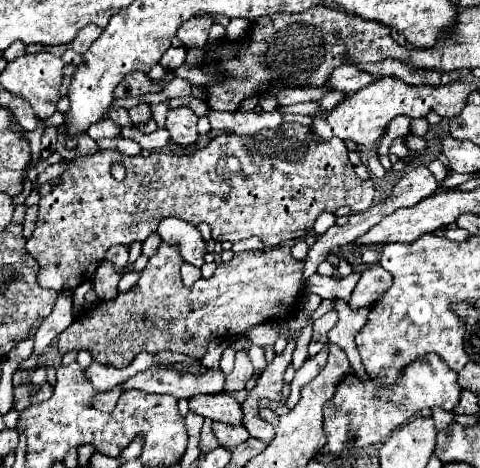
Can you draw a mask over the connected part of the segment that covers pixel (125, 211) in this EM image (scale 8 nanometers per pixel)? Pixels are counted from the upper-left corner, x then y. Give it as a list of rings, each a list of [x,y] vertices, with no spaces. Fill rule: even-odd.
[[[285,122],[285,124],[281,124],[279,128],[261,130],[261,132],[253,134],[253,136],[219,134],[219,136],[215,136],[205,148],[201,148],[201,150],[189,154],[189,156],[171,156],[171,154],[157,154],[157,152],[151,152],[151,156],[141,158],[141,156],[125,156],[125,154],[121,154],[121,152],[117,152],[117,150],[101,150],[101,152],[97,152],[97,154],[91,154],[91,156],[83,156],[83,158],[73,160],[73,164],[63,172],[61,184],[57,184],[57,186],[55,186],[47,196],[43,196],[41,202],[39,202],[39,212],[53,212],[53,220],[51,220],[51,216],[39,216],[39,220],[37,220],[37,226],[43,226],[43,228],[47,228],[47,230],[53,228],[53,256],[51,256],[51,242],[49,242],[49,246],[45,246],[45,242],[39,244],[39,246],[41,246],[41,286],[43,286],[43,288],[55,288],[57,292],[77,288],[79,284],[87,282],[87,280],[93,276],[93,272],[95,272],[97,266],[101,264],[105,252],[107,252],[113,244],[131,244],[133,240],[143,242],[151,232],[157,230],[159,220],[165,218],[165,216],[175,216],[175,218],[187,220],[187,222],[191,222],[191,224],[207,222],[207,224],[211,226],[211,236],[213,236],[213,240],[239,242],[239,240],[247,240],[247,238],[251,238],[251,236],[259,236],[259,238],[263,240],[263,244],[265,244],[267,248],[271,248],[271,246],[277,246],[279,242],[283,242],[283,240],[287,240],[287,238],[295,238],[295,236],[303,234],[305,230],[309,230],[321,212],[335,212],[335,210],[341,208],[341,206],[351,206],[353,212],[365,212],[369,206],[373,206],[375,184],[373,184],[373,180],[361,180],[361,178],[355,174],[353,164],[349,162],[349,156],[347,156],[347,146],[345,146],[345,142],[343,142],[343,140],[329,140],[329,142],[321,144],[321,140],[315,140],[315,138],[309,138],[309,136],[303,138],[303,136],[301,136],[303,130],[309,134],[309,128],[307,128],[307,126],[301,126],[301,124],[297,124],[297,122]],[[227,154],[237,156],[243,170],[241,170],[241,174],[235,174],[235,176],[231,176],[227,182],[223,182],[223,180],[217,176],[215,168],[217,168],[219,158],[223,158],[223,156],[227,156]],[[115,162],[119,162],[119,164],[123,164],[123,166],[127,168],[127,176],[125,176],[123,180],[115,180],[115,178],[111,176],[111,166],[113,166]]]

